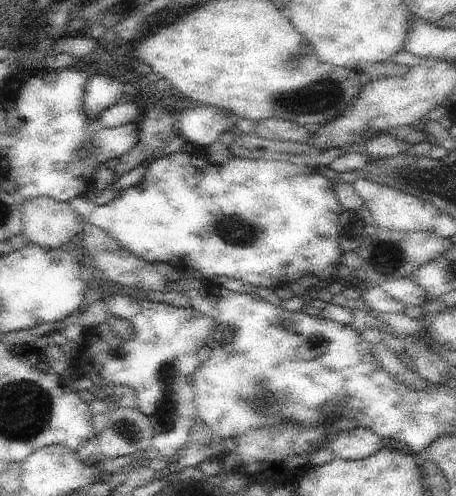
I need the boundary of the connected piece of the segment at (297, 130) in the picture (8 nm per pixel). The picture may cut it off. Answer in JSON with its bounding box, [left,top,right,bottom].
[254,117,312,143]

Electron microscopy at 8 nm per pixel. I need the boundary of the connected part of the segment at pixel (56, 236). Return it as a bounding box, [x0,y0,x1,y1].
[21,196,83,248]

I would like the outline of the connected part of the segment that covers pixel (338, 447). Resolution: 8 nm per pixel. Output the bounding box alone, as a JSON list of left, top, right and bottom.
[329,427,384,460]

